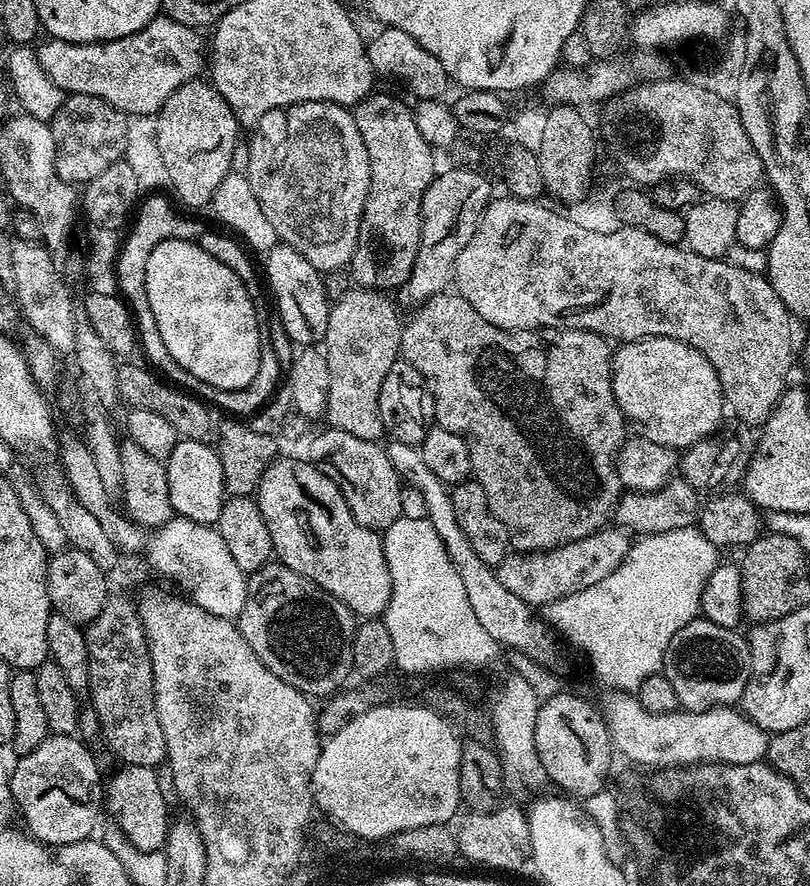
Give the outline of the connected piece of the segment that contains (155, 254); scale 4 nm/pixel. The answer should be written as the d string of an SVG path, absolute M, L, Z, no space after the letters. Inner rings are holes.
M167 240L166 242L158 242L158 246L154 246L154 250L150 250L150 259L146 262L146 282L144 285L146 286L146 298L150 302L150 311L154 313L154 322L158 322L158 334L162 334L162 346L166 346L170 358L174 358L174 362L178 362L178 366L182 366L182 370L194 374L194 378L198 378L210 386L231 392L242 390L246 386L250 386L250 382L254 382L254 374L258 374L262 351L260 320L256 317L256 304L252 301L251 294L248 293L251 292L249 285L244 284L242 278L238 278L238 274L234 274L234 270L230 270L230 266L218 262L214 252L207 252L202 246L193 244L190 240Z

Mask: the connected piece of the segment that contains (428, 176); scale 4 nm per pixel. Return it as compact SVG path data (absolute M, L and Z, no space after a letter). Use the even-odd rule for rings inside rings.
M374 90L366 99L357 102L351 113L358 126L358 134L362 134L362 146L366 146L366 154L370 158L370 190L358 230L358 242L352 255L350 280L353 285L362 288L391 293L408 281L410 270L414 266L420 249L422 198L430 182L438 174L438 167L436 168L436 160L432 157L432 145L426 142L426 138L422 138L422 130L418 130L415 111L411 107L407 108L398 97Z

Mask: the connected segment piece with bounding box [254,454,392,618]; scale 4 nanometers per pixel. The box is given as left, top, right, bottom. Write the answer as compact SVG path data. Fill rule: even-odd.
M287 454L281 455L260 475L260 485L256 487L254 499L262 512L262 518L266 520L266 530L270 530L272 550L279 563L338 598L338 602L345 604L357 617L383 617L384 611L388 609L392 587L381 533L362 526L362 522L350 514L350 506L346 506L342 490L338 490L338 486L334 486L334 482L330 482L322 470L315 468L307 459L292 460Z

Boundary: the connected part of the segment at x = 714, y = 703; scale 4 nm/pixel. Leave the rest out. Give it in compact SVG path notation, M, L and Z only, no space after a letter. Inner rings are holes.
M697 618L682 626L664 655L662 675L674 686L680 708L686 712L705 712L711 708L735 705L746 690L752 669L752 649L739 631L723 628Z

